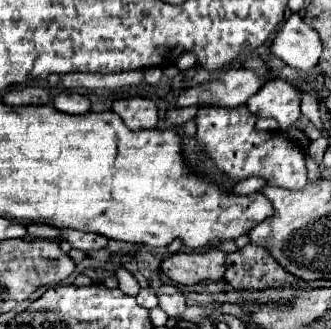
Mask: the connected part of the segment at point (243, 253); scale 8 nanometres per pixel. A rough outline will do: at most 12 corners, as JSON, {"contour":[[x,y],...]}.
{"contour":[[263,250],[227,254],[235,290],[297,288],[299,278]]}

